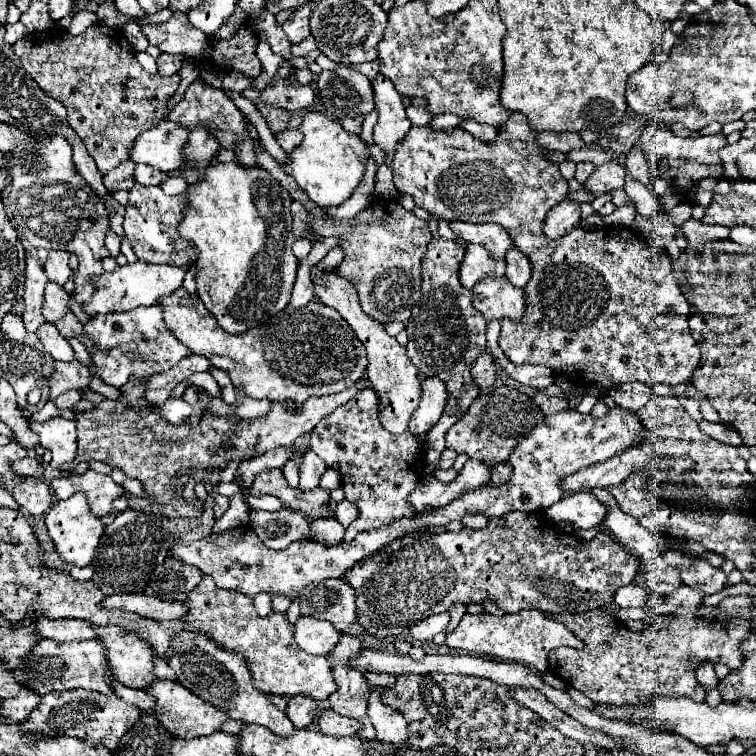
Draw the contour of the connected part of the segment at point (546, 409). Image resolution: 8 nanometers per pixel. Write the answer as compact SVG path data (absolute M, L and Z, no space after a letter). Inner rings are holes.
M537 390L535 394L535 404L541 408L543 414L555 414L555 412L561 412L561 410L567 410L569 404L565 398L557 398L557 396L549 396L545 394L545 390Z

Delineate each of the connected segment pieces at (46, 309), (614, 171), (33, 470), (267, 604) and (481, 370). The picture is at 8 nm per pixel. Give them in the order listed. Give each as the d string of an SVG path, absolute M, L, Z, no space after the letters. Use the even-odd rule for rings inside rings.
M47 282L45 288L45 302L43 302L43 316L47 322L57 322L65 312L69 310L69 300L71 296L63 290L63 286Z
M611 160L595 168L595 172L585 182L585 190L599 196L599 194L607 194L611 190L623 188L623 184L625 184L625 168L619 166L619 162Z
M23 458L23 460L15 462L13 468L15 468L15 472L19 472L23 476L39 476L39 472L41 472L41 464L37 458Z
M259 594L253 598L253 604L255 604L255 610L259 616L267 616L271 612L271 596L269 594Z
M487 350L477 356L475 364L471 366L471 376L475 378L475 382L479 384L483 394L493 386L493 380L495 380L495 358Z

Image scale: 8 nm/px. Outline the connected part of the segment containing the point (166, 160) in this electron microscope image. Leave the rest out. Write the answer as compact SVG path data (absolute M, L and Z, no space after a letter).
M171 120L159 122L155 128L143 132L131 148L133 162L145 162L159 170L171 172L183 166L185 144L191 130L183 128L183 124L175 124Z

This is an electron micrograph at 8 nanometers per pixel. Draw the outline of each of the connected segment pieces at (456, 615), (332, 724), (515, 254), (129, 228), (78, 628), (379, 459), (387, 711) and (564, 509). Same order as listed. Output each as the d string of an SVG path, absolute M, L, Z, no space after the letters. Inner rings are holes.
M455 604L455 606L451 606L451 608L449 608L449 614L451 614L451 620L449 620L447 628L445 628L445 632L447 632L447 634L449 634L449 632L453 632L453 630L457 628L457 624L459 624L461 616L465 614L465 606L463 606L463 604Z
M325 708L317 720L319 730L327 736L349 736L349 734L357 734L359 728L363 724L359 724L359 720L355 718L347 718L347 716L339 716L337 712L331 712L331 708Z
M511 248L511 252L507 252L505 260L507 260L507 274L505 276L509 278L511 284L523 288L531 278L531 262L517 248Z
M135 184L129 190L129 202L125 206L123 230L139 260L153 262L153 264L173 264L173 266L187 266L195 260L195 250L175 230L175 224L181 218L185 204L187 204L185 194L167 196L161 190L161 186Z
M39 616L35 632L51 640L89 640L95 638L95 624L87 620L51 620Z
M373 388L359 390L353 400L325 416L315 426L309 448L319 454L329 468L341 474L345 500L359 510L357 520L345 530L343 542L355 540L361 532L385 528L391 520L415 516L415 508L407 506L407 496L415 490L415 484L419 484L425 472L425 436L415 436L411 432L401 432L395 436L387 432L379 420L379 396L375 396Z
M373 686L369 704L367 704L367 716L375 728L375 736L381 742L395 744L397 750L403 750L407 746L407 720L401 712L395 712L395 708L383 704L381 694L385 686Z
M575 492L545 510L553 522L571 522L575 528L593 528L607 516L607 508L591 492Z

